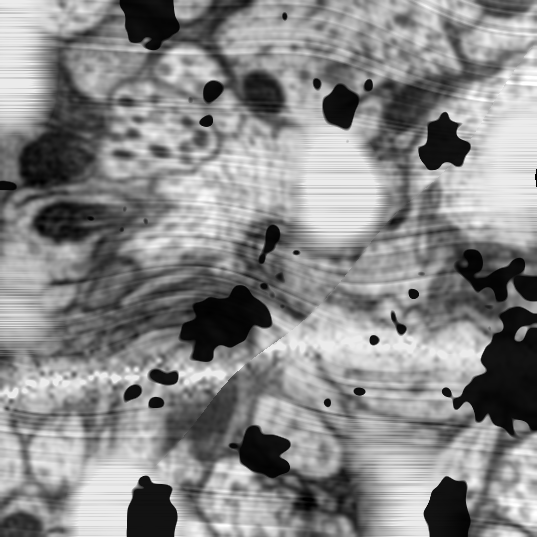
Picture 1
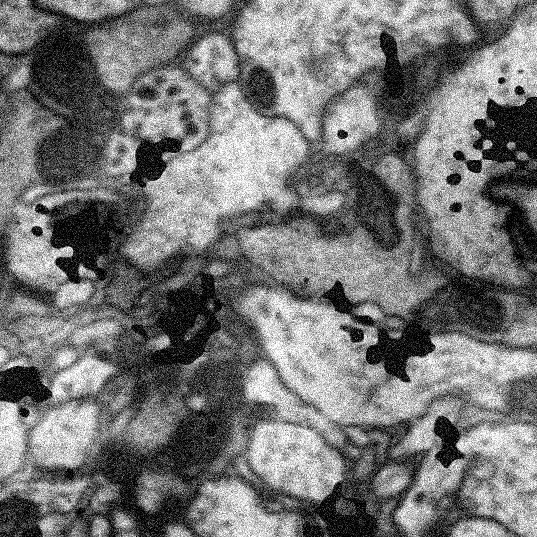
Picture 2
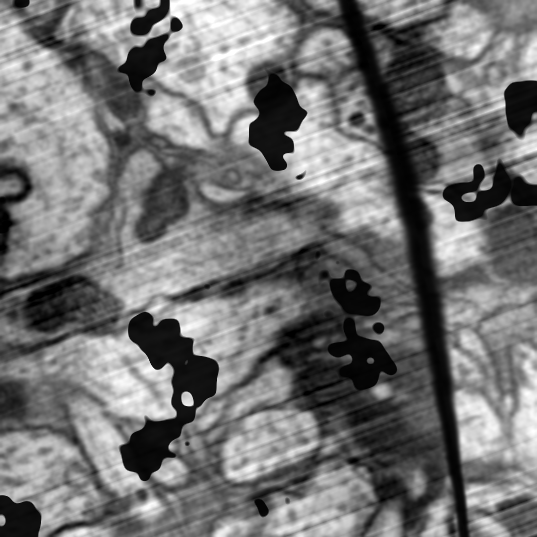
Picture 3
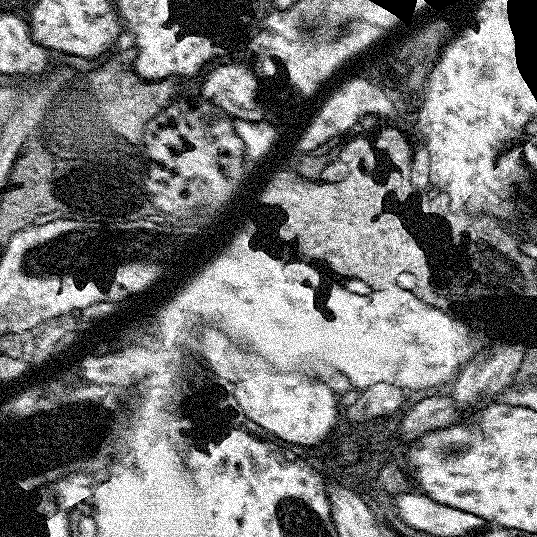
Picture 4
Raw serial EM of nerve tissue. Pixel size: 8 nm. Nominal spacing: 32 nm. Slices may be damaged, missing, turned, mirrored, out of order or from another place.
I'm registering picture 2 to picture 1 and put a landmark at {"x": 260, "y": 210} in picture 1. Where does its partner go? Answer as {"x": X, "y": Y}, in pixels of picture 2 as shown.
{"x": 242, "y": 205}

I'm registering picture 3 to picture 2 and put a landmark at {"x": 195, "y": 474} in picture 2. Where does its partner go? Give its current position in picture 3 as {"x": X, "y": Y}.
{"x": 374, "y": 460}

